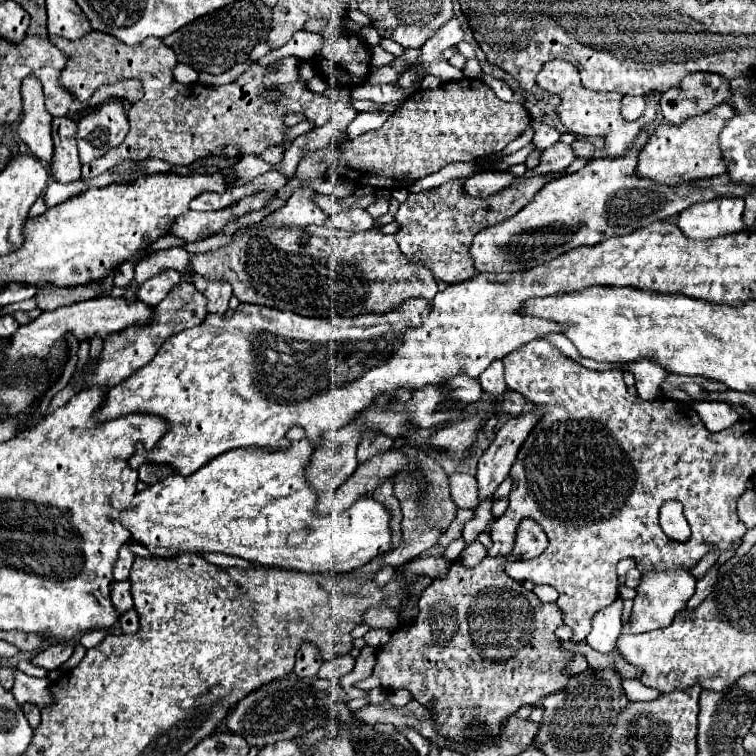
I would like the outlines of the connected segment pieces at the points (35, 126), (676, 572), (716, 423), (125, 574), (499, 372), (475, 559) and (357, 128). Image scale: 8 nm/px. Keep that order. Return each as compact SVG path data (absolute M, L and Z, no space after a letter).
M23 80L21 86L23 96L23 120L19 124L19 138L29 146L33 156L41 162L49 164L53 158L53 138L51 138L51 122L53 116L43 106L43 90L39 80Z
M673 568L673 570L647 570L641 576L639 586L635 588L635 606L633 606L633 616L627 624L627 632L649 632L657 630L661 626L669 626L675 618L677 612L683 610L685 602L693 596L695 592L695 582L697 578L691 574L691 568Z
M699 402L693 406L697 410L697 414L701 416L701 420L705 422L707 430L711 432L719 432L729 428L733 422L739 420L739 414L735 412L735 408L727 402Z
M129 540L127 544L121 546L121 552L119 552L119 558L117 558L117 564L113 568L113 578L119 582L119 580L127 580L129 578L129 572L131 572L131 566L133 566L133 560L135 560L135 554L131 552L131 546L137 544L135 540Z
M493 360L493 364L489 364L489 368L479 376L479 384L483 386L485 392L493 396L503 396L507 392L503 376L503 360Z
M475 542L475 544L471 544L471 546L467 546L461 554L459 554L459 560L465 564L465 566L477 566L483 558L487 556L487 550L485 550L485 546L483 544L479 544L479 542Z
M385 104L385 106L381 106L379 114L361 112L361 116L357 116L357 120L353 120L353 124L349 126L349 138L355 138L355 136L359 136L363 132L369 132L369 130L379 128L393 114L393 110L397 110L397 106Z

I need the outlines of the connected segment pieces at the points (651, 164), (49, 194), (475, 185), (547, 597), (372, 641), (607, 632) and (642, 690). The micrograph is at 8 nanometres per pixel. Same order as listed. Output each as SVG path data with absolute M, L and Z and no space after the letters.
M719 104L713 110L687 118L683 124L663 124L657 126L655 132L649 136L647 144L639 152L639 162L637 162L637 176L649 178L655 184L663 186L679 186L687 184L693 180L709 178L709 176L719 176L725 172L721 168L721 152L717 152L717 132L721 126L725 126L725 120L733 116L733 108L729 104Z
M93 178L91 180L75 180L75 182L69 182L69 184L61 184L61 182L49 182L47 184L47 190L45 190L45 202L47 206L53 206L53 204L59 204L61 200L67 200L69 196L75 196L79 194L81 190L85 188L91 188L93 186Z
M485 170L479 172L471 178L467 178L465 182L465 190L471 196L489 196L501 188L505 188L507 184L511 184L515 180L515 176L511 172L501 172L501 170Z
M535 586L533 592L539 596L541 602L555 602L557 600L557 590L551 586Z
M369 630L363 638L371 648L379 648L379 646L389 642L389 636L391 636L389 630Z
M615 600L611 606L597 612L593 618L593 628L585 642L597 652L611 652L615 648L615 642L621 634L621 612L623 612L623 600Z
M623 680L623 690L627 694L629 700L653 700L653 696L659 694L659 690L653 690L653 688L647 688L643 686L641 682L637 680Z

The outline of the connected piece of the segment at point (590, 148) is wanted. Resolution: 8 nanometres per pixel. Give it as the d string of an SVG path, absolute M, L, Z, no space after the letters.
M579 138L579 140L575 140L575 142L573 142L573 150L575 150L575 154L577 154L577 156L593 156L595 146L593 146L589 140Z

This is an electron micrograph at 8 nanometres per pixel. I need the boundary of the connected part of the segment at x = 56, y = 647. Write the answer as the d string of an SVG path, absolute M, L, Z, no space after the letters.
M47 644L37 656L31 658L31 662L45 670L55 670L73 654L73 648L73 644Z

